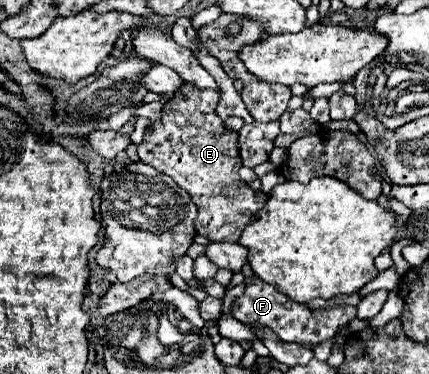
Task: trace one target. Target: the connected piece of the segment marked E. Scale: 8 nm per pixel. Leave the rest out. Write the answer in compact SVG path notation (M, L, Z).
M186 83L182 87L182 91L178 91L176 95L182 95L182 97L190 95L190 135L186 135L186 131L182 131L182 129L174 129L174 123L178 123L178 121L172 121L170 103L166 103L164 111L162 111L162 119L156 123L150 123L150 127L154 131L152 137L146 137L142 147L138 145L138 157L146 165L152 165L156 171L172 177L182 189L186 189L190 193L190 197L194 199L194 203L198 207L198 217L196 217L198 235L204 235L210 241L234 241L236 243L240 239L246 223L250 223L254 213L264 207L268 197L266 197L266 193L258 193L258 191L250 189L238 175L238 169L242 167L238 131L228 131L224 127L224 123L212 113L212 107L216 107L220 95L216 91L200 91L192 83Z

